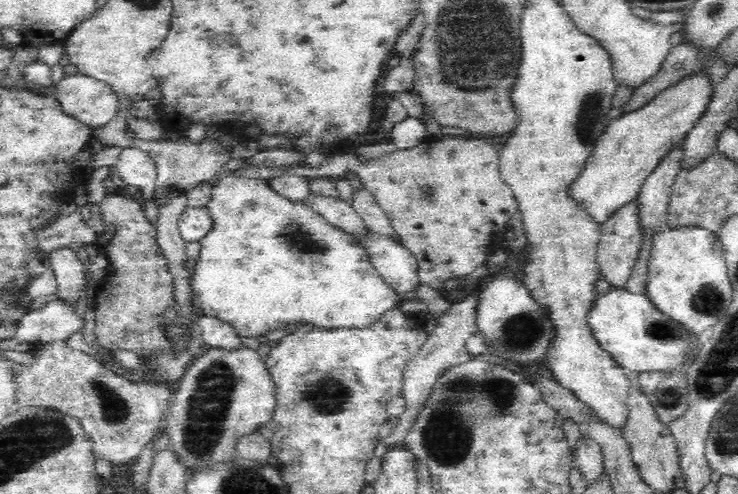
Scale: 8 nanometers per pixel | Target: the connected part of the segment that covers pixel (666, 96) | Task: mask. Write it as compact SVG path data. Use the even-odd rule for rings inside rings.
M702 66L691 74L685 75L678 83L668 86L653 100L641 107L639 110L624 116L612 119L610 124L605 126L605 131L596 140L592 153L585 162L580 176L571 186L571 194L576 199L588 206L588 211L596 217L596 221L604 223L620 207L634 201L642 182L648 178L649 174L663 161L668 154L674 154L676 150L681 150L688 133L698 124L700 118L707 113L708 106L711 105L712 97L715 96L716 86L707 71L708 66Z

